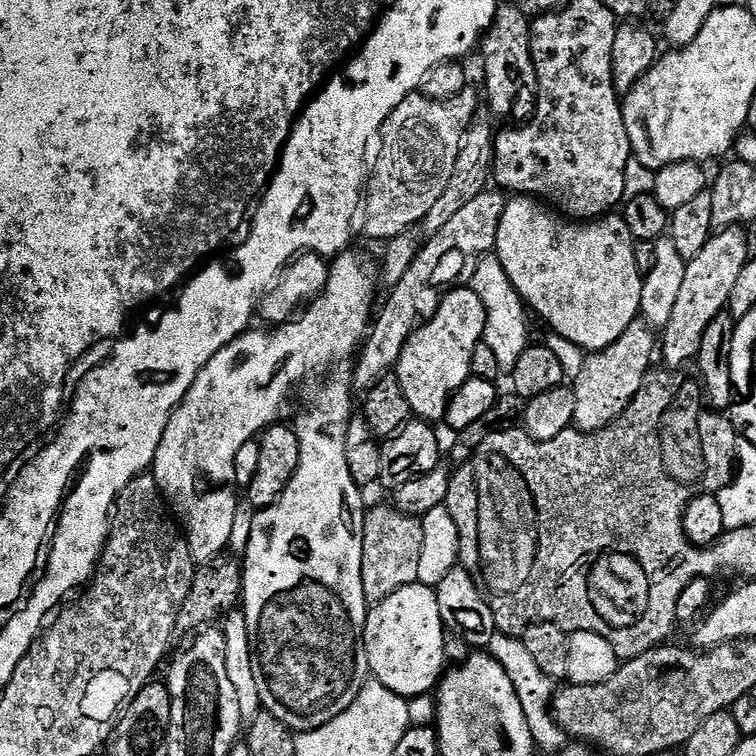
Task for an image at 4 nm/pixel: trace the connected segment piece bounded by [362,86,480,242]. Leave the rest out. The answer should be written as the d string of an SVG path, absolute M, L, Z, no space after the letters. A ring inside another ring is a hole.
M467 86L457 97L441 102L429 99L423 94L413 94L397 106L386 118L384 127L380 129L378 148L380 157L375 157L374 171L366 188L366 199L362 204L362 224L364 232L372 240L387 242L398 238L398 234L411 232L423 225L424 219L433 209L438 198L446 191L450 178L454 173L454 162L458 162L458 150L464 137L464 131L480 110L478 94L472 86Z

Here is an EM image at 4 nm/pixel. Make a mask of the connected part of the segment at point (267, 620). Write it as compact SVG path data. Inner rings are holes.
M355 250L335 257L328 269L328 281L323 293L311 301L303 315L279 325L275 330L264 330L268 332L249 330L214 354L214 358L192 383L186 398L172 412L150 469L161 496L171 501L171 511L190 546L193 560L197 565L209 563L229 547L231 523L234 522L238 503L238 485L234 474L234 458L238 458L238 450L281 419L280 411L295 384L302 383L307 376L324 376L333 371L316 405L294 422L300 443L300 464L276 502L269 508L257 511L248 550L242 556L242 611L249 628L261 709L276 716L278 722L285 724L293 734L313 732L338 718L338 714L342 714L342 710L358 698L370 676L366 650L362 646L370 607L362 590L366 503L360 497L360 485L350 478L350 466L346 466L346 430L354 415L354 385L349 369L336 367L348 359L351 361L359 353L374 320L372 303L375 300L376 280L367 262ZM280 704L288 712L281 712Z

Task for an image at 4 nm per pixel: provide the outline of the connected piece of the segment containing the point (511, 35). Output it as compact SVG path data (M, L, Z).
M501 3L491 28L482 37L478 52L479 55L484 55L484 88L488 91L487 111L497 121L531 120L536 112L540 83L532 57L532 26L529 17L524 15L516 3Z

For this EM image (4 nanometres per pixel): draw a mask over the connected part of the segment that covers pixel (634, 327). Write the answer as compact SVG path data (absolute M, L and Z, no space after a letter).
M642 318L627 327L626 333L605 351L589 353L578 378L572 382L575 394L574 423L581 432L597 432L616 421L644 384L651 371L654 348L658 346L655 331Z

